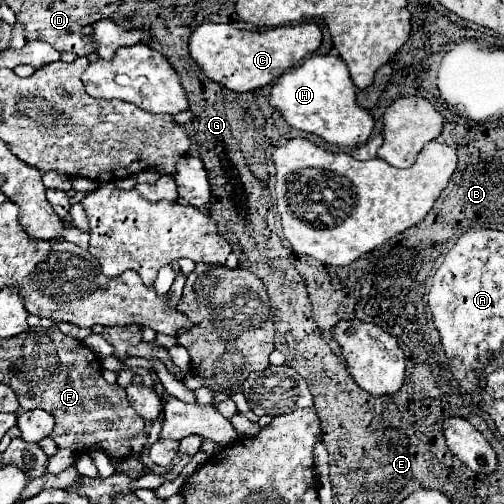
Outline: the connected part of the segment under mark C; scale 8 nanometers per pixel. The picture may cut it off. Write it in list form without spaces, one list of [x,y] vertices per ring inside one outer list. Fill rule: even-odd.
[[[202,22],[194,28],[188,40],[188,48],[192,60],[210,80],[232,92],[250,92],[266,84],[274,84],[286,70],[294,68],[308,54],[316,52],[320,42],[322,32],[312,22],[296,26],[278,26],[264,32],[238,30],[232,24]]]

